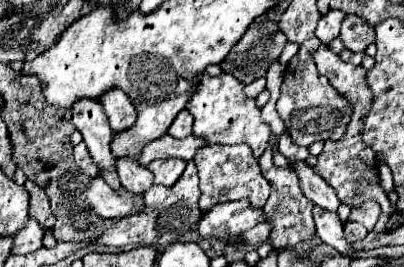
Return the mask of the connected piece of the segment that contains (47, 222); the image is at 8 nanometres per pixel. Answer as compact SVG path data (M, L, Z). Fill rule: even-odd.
M27 182L25 184L27 192L31 194L31 208L29 208L29 216L35 218L43 228L53 228L55 226L55 216L49 208L49 198L43 192L43 188L39 188L35 182Z

